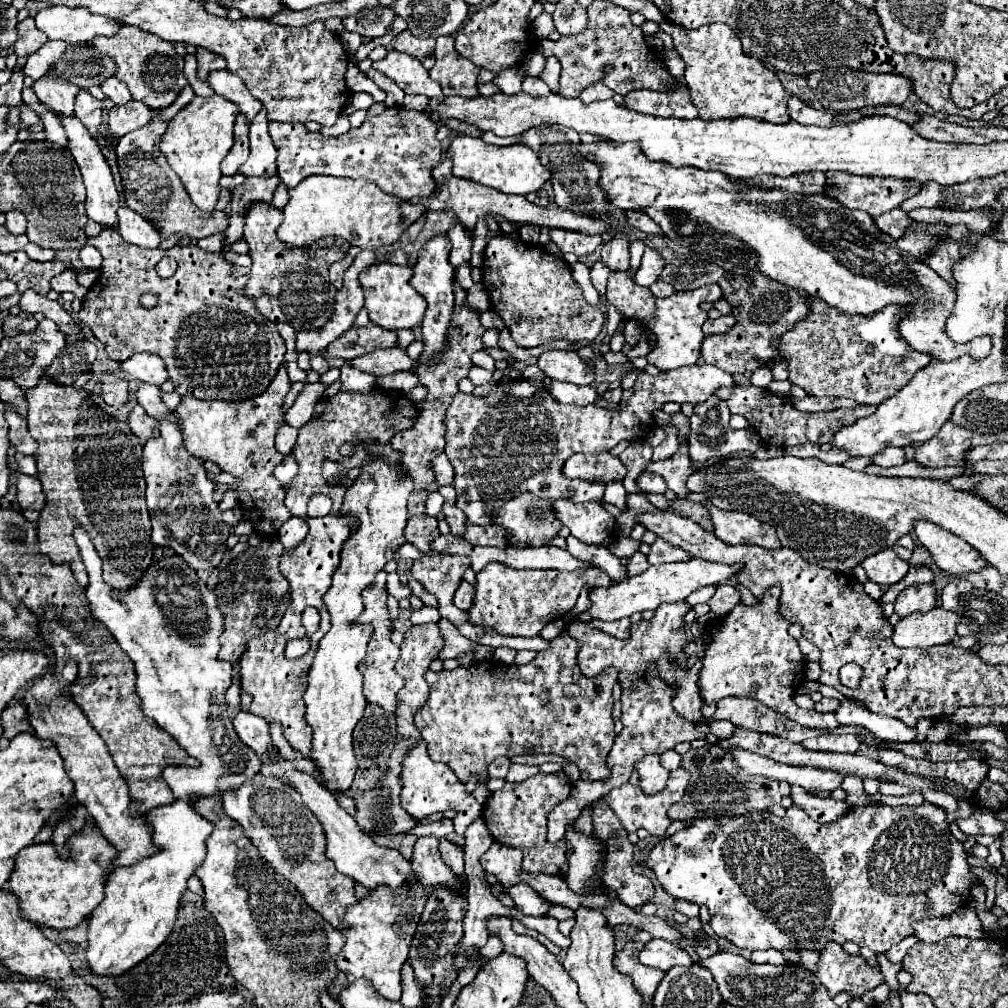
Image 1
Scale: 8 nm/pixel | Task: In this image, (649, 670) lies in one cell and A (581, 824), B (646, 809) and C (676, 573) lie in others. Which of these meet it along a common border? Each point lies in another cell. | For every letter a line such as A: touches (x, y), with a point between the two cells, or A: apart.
A: touches (580, 813)
B: touches (611, 789)
C: touches (667, 604)

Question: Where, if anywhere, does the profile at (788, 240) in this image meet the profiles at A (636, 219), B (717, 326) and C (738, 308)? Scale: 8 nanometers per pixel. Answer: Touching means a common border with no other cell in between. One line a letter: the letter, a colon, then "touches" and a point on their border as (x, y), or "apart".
A: touches (648, 216)
B: apart
C: touches (769, 277)

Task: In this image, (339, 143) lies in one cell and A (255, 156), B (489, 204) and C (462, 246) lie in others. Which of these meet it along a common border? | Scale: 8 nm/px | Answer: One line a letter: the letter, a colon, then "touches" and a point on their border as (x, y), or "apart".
A: touches (274, 146)
B: touches (432, 182)
C: apart

